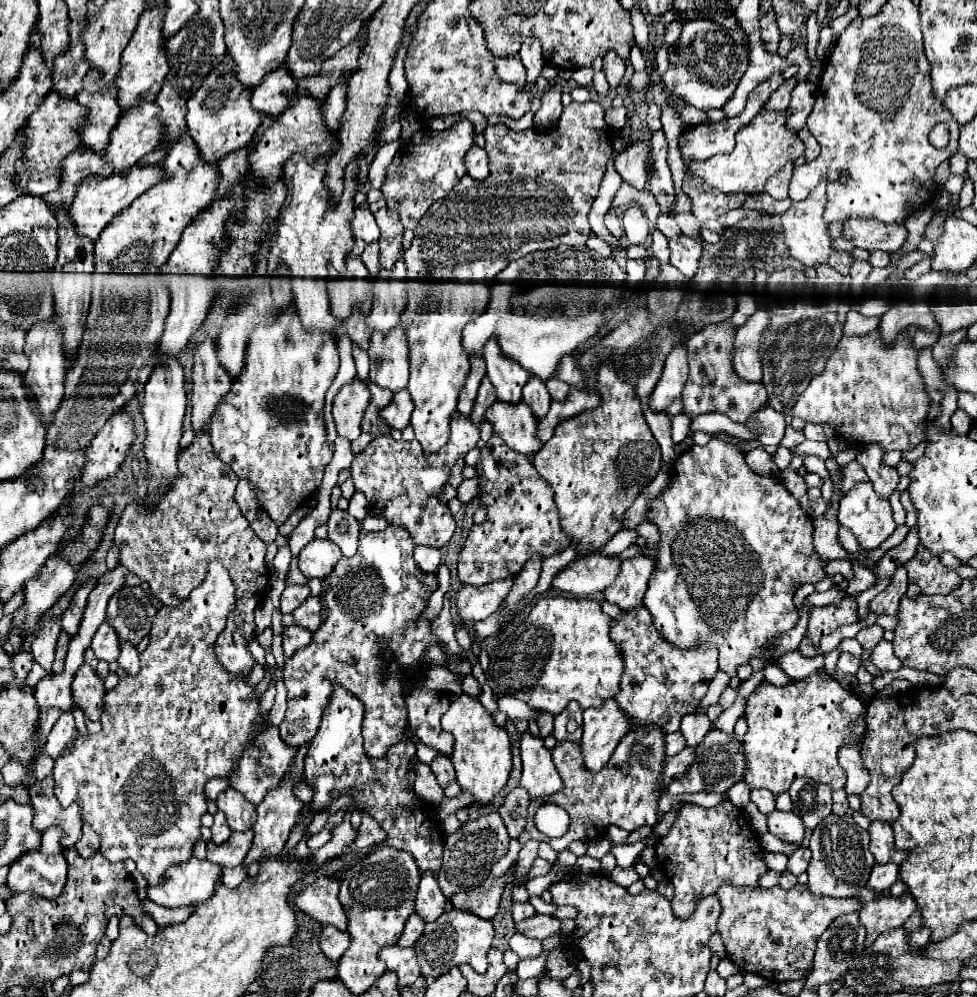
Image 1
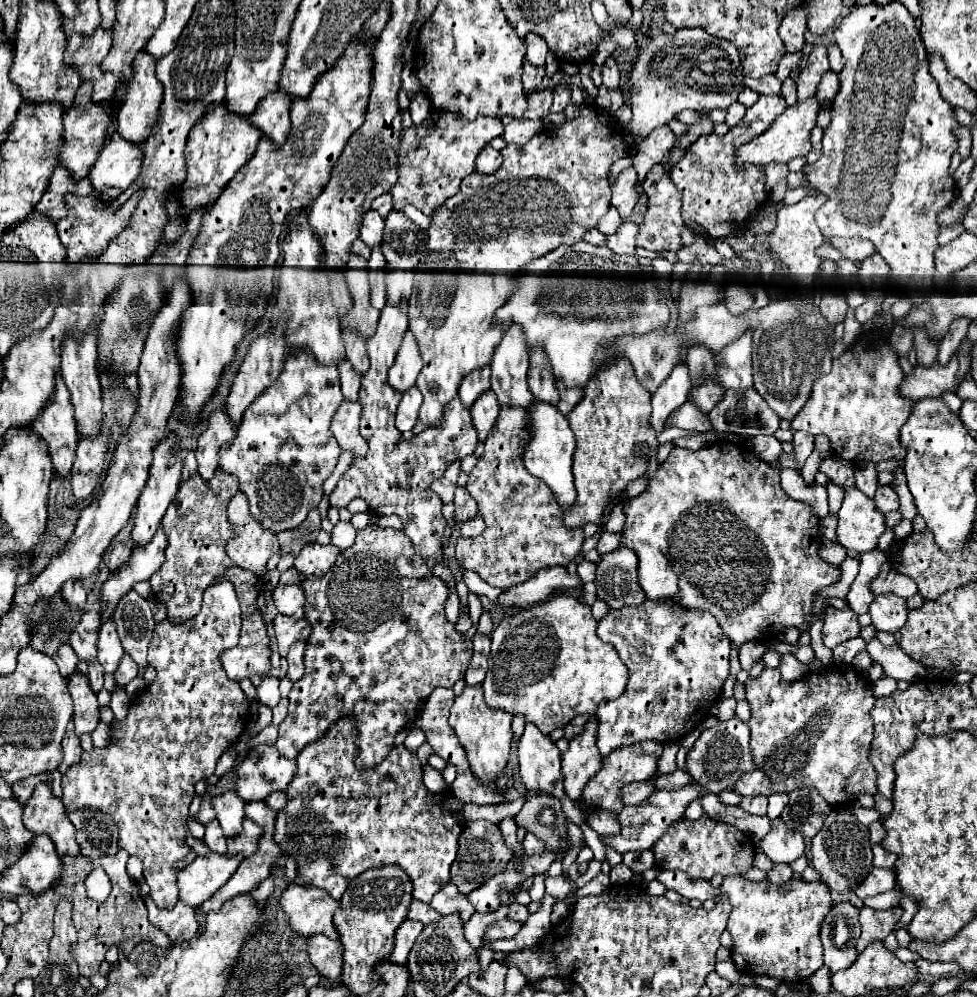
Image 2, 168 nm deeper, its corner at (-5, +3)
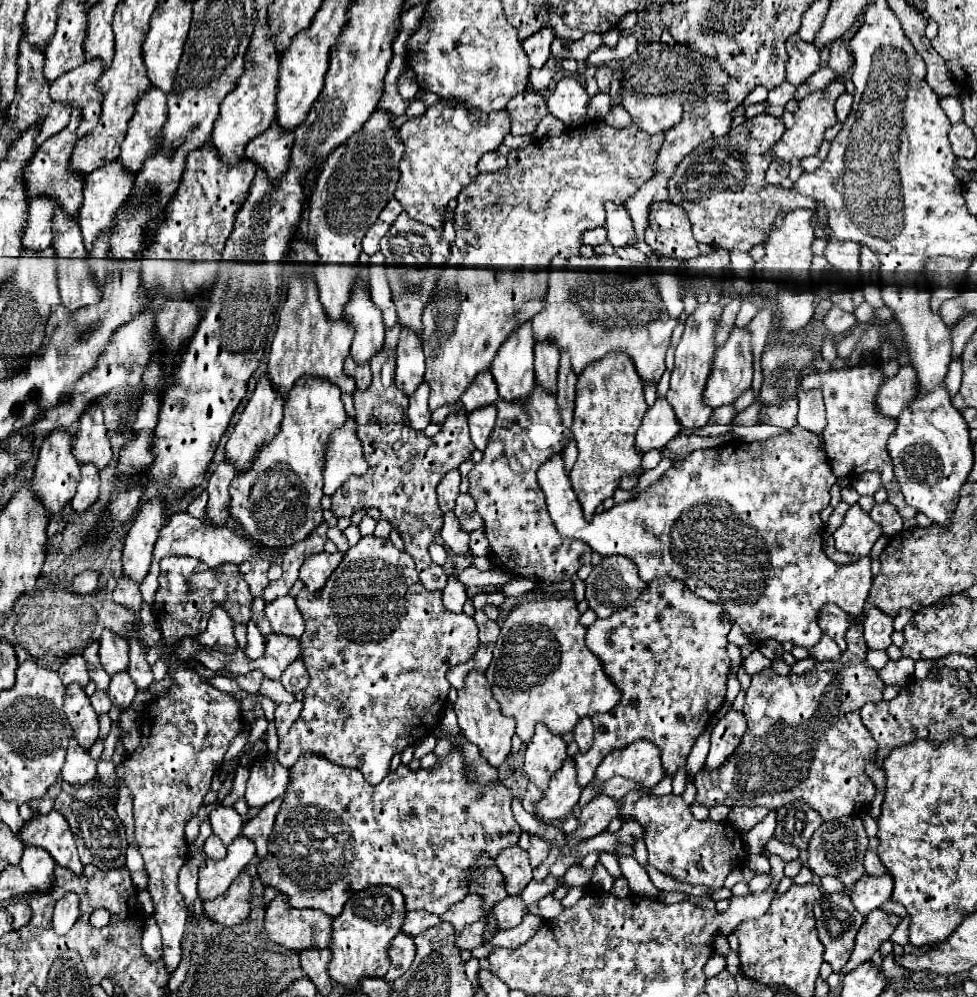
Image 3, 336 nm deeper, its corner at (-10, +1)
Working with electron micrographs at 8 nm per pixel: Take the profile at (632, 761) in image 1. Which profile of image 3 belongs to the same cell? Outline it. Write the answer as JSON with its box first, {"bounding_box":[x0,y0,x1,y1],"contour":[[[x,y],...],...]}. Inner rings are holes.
{"bounding_box":[596,741,664,787],"contour":[[[634,741],[626,749],[608,753],[596,769],[596,781],[606,781],[614,775],[632,779],[640,785],[654,787],[664,779],[660,749],[650,741]]]}

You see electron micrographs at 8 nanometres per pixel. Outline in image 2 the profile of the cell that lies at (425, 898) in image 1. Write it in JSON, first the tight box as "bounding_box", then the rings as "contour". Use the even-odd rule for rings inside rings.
{"bounding_box":[409,899,441,925],"contour":[[[413,899],[411,907],[409,907],[409,919],[415,919],[415,921],[421,921],[423,925],[429,925],[429,923],[437,923],[437,919],[441,919],[441,915],[429,903],[421,903],[421,901]]]}

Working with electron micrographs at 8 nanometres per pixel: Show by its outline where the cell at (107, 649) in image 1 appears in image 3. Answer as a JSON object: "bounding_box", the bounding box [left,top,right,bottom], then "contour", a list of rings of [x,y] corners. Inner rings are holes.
{"bounding_box":[100,629,128,675],"contour":[[[108,629],[100,639],[100,663],[108,675],[128,669],[128,643]]]}

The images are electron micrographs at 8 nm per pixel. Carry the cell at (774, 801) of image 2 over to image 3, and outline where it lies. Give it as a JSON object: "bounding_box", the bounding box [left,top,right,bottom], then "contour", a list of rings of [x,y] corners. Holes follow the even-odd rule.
{"bounding_box":[744,811,776,855],"contour":[[[770,811],[770,815],[768,815],[762,823],[758,823],[754,829],[750,829],[750,831],[744,835],[744,843],[748,845],[746,851],[748,851],[750,855],[762,855],[762,853],[764,853],[764,847],[766,847],[768,839],[770,839],[772,833],[774,833],[774,827],[776,827],[774,817],[776,817],[776,813]]]}

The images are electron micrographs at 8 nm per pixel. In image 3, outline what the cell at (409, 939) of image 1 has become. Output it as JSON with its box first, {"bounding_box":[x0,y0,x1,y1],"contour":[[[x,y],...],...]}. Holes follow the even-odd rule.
{"bounding_box":[384,933,414,981],"contour":[[[398,933],[390,945],[388,945],[388,957],[390,957],[390,969],[388,973],[384,975],[386,981],[394,981],[398,979],[400,975],[404,975],[408,971],[408,967],[412,965],[414,961],[414,939],[412,937],[406,937],[404,933]]]}

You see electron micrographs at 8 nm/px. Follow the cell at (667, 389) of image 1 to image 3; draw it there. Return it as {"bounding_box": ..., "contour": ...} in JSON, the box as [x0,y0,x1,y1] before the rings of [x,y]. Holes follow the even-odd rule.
{"bounding_box":[636,399,680,455],"contour":[[[658,399],[644,415],[642,427],[636,435],[636,447],[642,455],[650,449],[662,449],[678,433],[680,425],[674,421],[674,411],[666,399]]]}

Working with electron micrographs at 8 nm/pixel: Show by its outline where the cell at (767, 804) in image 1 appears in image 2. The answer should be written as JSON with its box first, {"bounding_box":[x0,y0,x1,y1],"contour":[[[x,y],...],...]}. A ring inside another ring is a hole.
{"bounding_box":[739,795,767,815],"contour":[[[763,795],[743,797],[739,807],[751,815],[767,815],[767,797],[763,797]]]}

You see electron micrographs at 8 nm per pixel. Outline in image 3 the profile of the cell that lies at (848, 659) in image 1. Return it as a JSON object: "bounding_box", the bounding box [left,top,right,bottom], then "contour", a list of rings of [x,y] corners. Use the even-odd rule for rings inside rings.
{"bounding_box":[866,649,888,669],"contour":[[[870,649],[866,661],[868,661],[868,665],[872,669],[882,669],[888,663],[888,655],[886,655],[886,651],[874,651],[874,649]]]}

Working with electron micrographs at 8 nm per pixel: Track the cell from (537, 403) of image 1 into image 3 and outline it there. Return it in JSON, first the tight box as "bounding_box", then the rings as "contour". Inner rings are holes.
{"bounding_box":[534,341,560,391],"contour":[[[540,341],[534,347],[536,355],[536,383],[544,389],[556,391],[556,377],[558,377],[558,359],[560,351],[552,341]]]}

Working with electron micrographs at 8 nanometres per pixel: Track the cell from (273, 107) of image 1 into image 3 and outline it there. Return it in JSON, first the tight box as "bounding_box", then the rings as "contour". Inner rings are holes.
{"bounding_box":[244,123,294,185],"contour":[[[274,123],[266,133],[258,135],[258,139],[250,141],[246,147],[244,157],[252,163],[256,163],[268,179],[278,185],[282,175],[286,175],[290,165],[290,151],[294,145],[294,133],[280,129],[278,123]]]}

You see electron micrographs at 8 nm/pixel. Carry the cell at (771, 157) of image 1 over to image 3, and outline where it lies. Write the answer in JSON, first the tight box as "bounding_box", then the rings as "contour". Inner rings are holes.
{"bounding_box":[774,81,844,161],"contour":[[[834,81],[834,83],[828,85],[828,89],[824,89],[824,91],[814,91],[814,93],[810,93],[810,95],[806,95],[806,97],[798,103],[798,109],[794,111],[794,127],[782,135],[782,139],[780,139],[778,145],[774,147],[774,155],[776,155],[778,159],[784,159],[784,161],[804,159],[804,157],[816,155],[818,149],[820,149],[820,143],[824,141],[824,131],[836,123],[834,103],[836,103],[836,99],[838,99],[842,93],[844,93],[844,83],[842,83],[842,81]]]}

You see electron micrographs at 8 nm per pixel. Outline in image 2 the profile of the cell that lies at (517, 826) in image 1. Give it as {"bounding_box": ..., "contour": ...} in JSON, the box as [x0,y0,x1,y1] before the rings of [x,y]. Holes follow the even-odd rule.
{"bounding_box":[499,817,525,857],"contour":[[[505,817],[505,819],[499,823],[499,827],[501,827],[501,831],[503,831],[503,837],[505,837],[507,847],[511,847],[517,857],[519,857],[519,855],[525,855],[521,843],[517,841],[517,823],[515,823],[515,819],[513,819],[513,817]]]}

